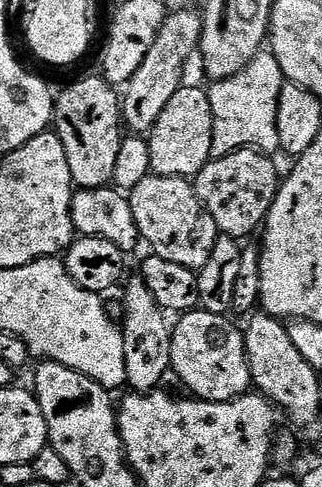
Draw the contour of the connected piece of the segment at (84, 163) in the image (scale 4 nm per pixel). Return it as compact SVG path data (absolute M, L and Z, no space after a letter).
M102 76L83 78L72 86L64 88L53 102L53 130L59 135L69 160L69 172L72 183L85 190L97 190L106 187L113 179L113 168L117 164L117 152L121 141L121 98L116 87Z

